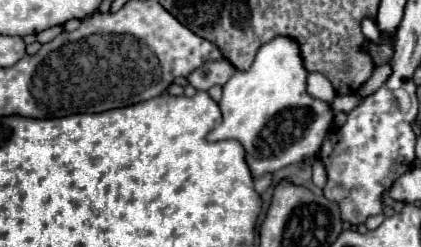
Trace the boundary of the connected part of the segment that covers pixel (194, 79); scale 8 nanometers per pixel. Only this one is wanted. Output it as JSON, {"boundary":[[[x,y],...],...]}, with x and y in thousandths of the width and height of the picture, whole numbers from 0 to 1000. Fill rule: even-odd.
{"boundary":[[[504,247],[451,296],[447,328],[466,368],[494,368],[508,344],[532,344],[551,304],[556,271],[542,247]]]}

